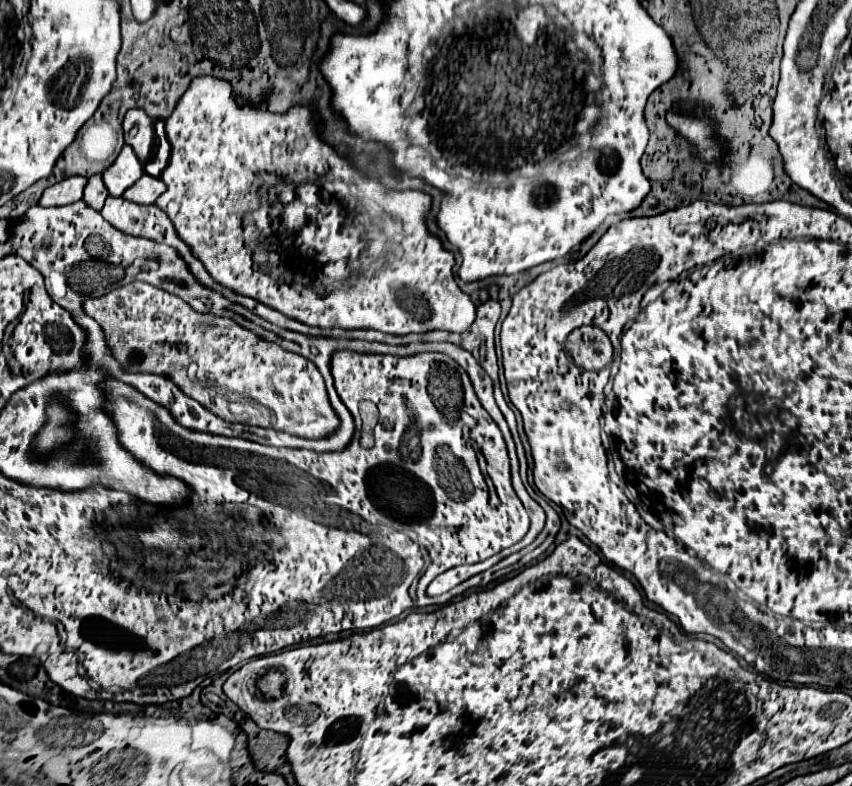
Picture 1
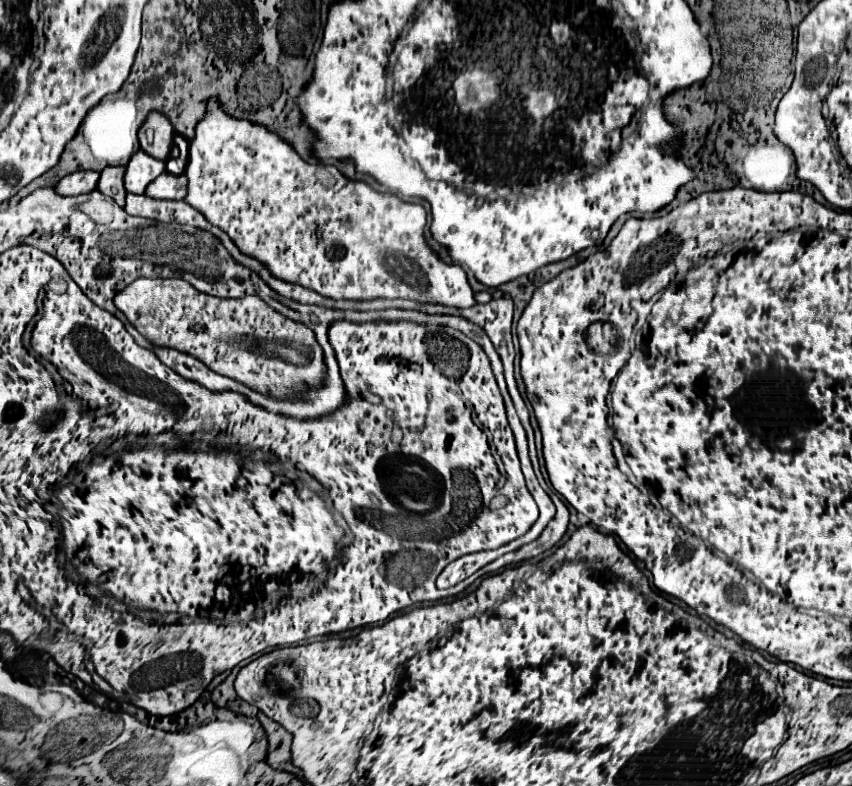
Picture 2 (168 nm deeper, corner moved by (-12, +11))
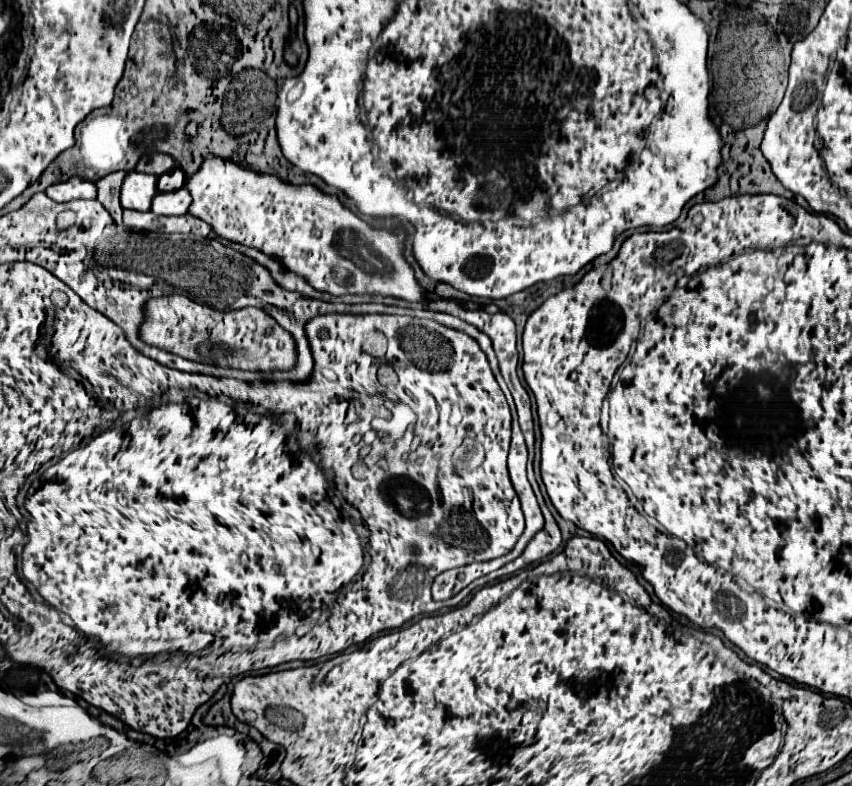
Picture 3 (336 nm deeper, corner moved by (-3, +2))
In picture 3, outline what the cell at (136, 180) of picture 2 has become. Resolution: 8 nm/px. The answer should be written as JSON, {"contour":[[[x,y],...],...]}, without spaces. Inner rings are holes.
{"contour":[[[131,171],[123,181],[121,205],[123,205],[123,209],[149,211],[155,195],[157,195],[157,177]]]}

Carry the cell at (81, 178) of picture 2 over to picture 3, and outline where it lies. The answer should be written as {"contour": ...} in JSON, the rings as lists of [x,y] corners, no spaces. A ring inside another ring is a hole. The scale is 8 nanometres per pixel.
{"contour":[[[71,177],[69,181],[47,187],[45,193],[57,203],[65,203],[65,201],[73,201],[73,199],[95,199],[97,197],[97,187],[91,181]]]}

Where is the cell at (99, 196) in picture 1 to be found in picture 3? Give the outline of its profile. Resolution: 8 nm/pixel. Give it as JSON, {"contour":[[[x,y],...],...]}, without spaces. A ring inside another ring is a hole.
{"contour":[[[117,171],[117,173],[109,173],[103,179],[97,181],[97,201],[111,213],[111,217],[115,219],[117,225],[121,225],[121,203],[119,203],[119,193],[121,193],[121,183],[125,179],[125,171]]]}

